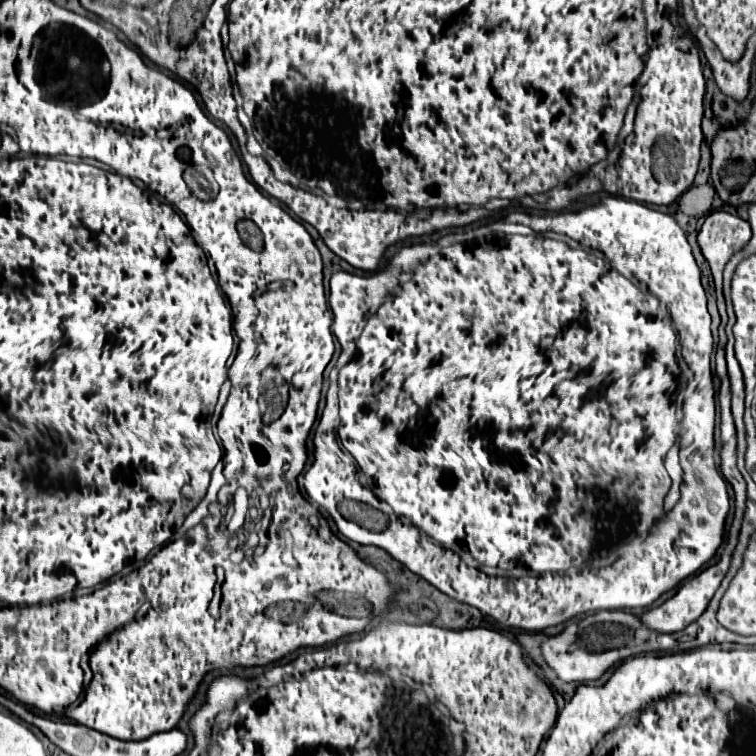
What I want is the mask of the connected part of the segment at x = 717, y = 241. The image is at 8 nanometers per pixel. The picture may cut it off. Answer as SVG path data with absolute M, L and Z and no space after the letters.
M712 211L698 233L698 245L710 265L716 283L720 315L726 315L726 305L722 297L722 269L728 263L728 259L748 243L750 235L752 233L748 221L726 211Z

